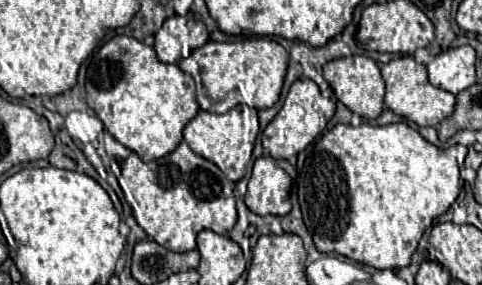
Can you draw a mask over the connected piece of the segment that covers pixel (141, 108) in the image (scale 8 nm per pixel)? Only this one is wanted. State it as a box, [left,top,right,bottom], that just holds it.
[86,36,200,162]

